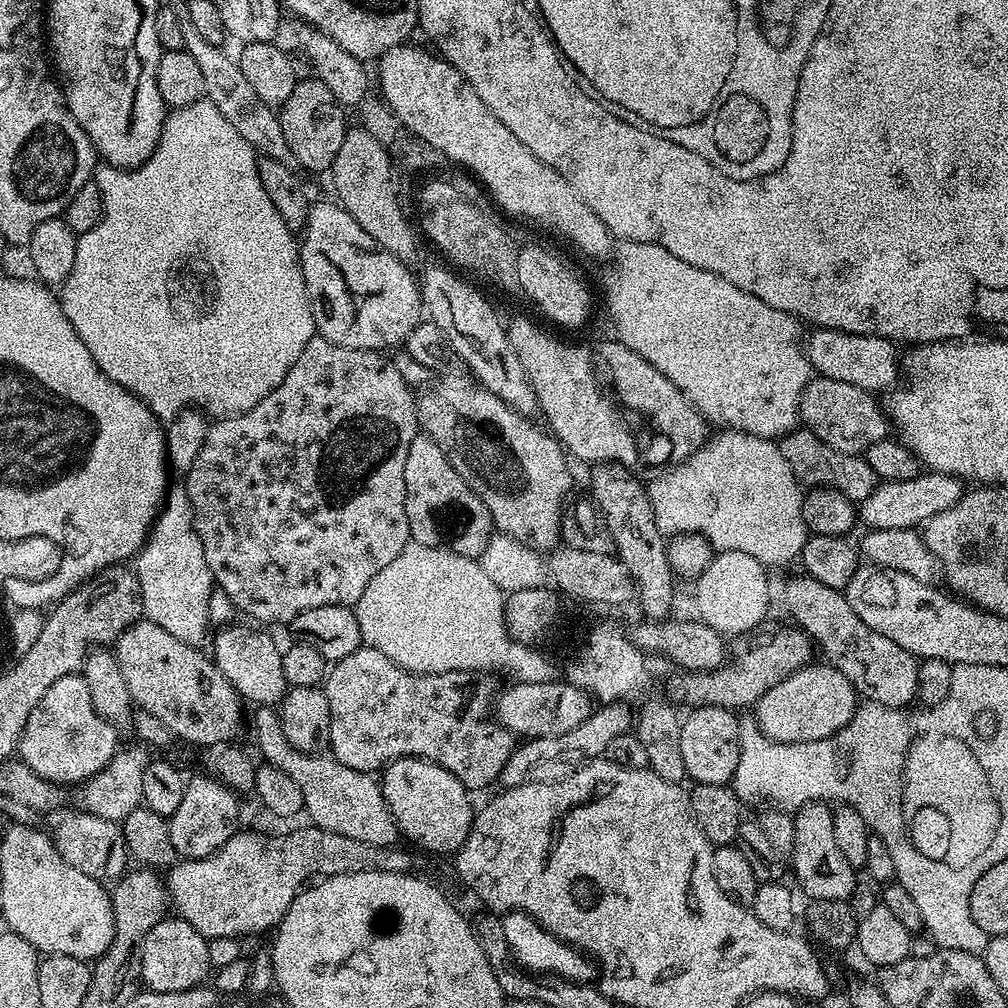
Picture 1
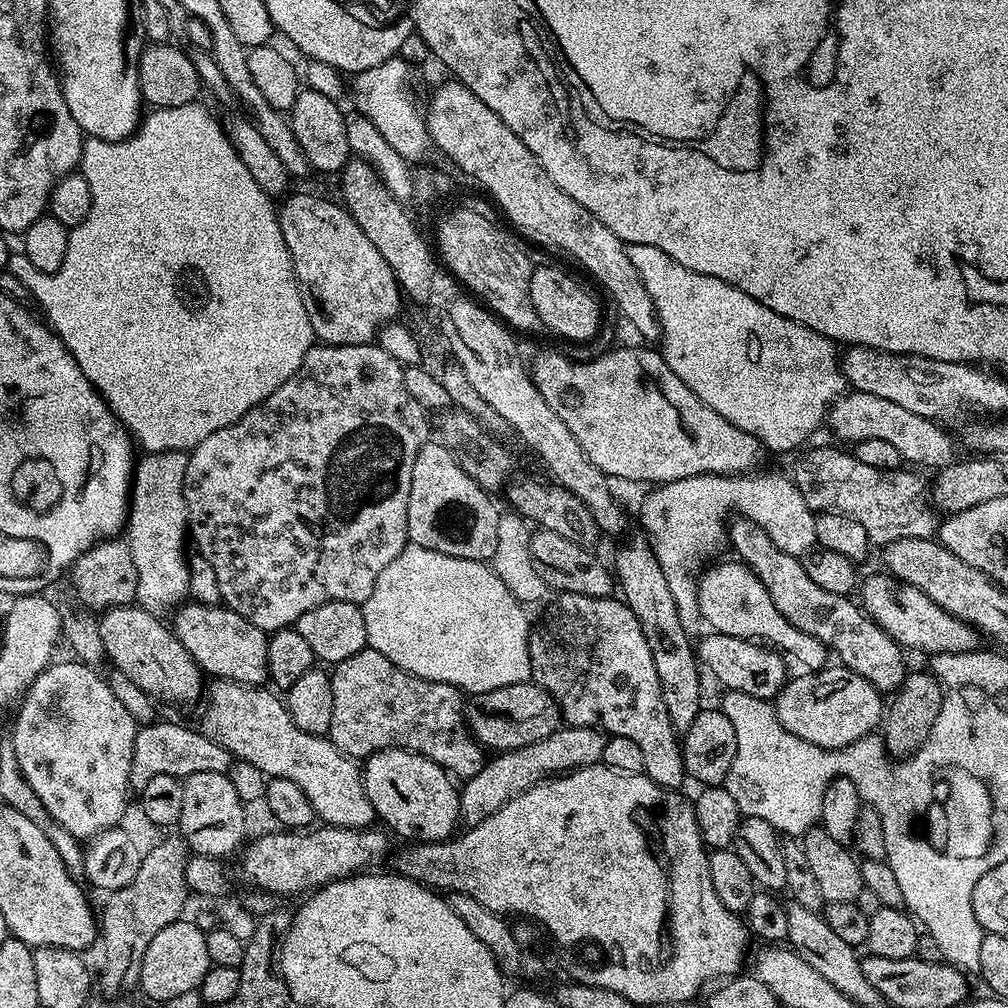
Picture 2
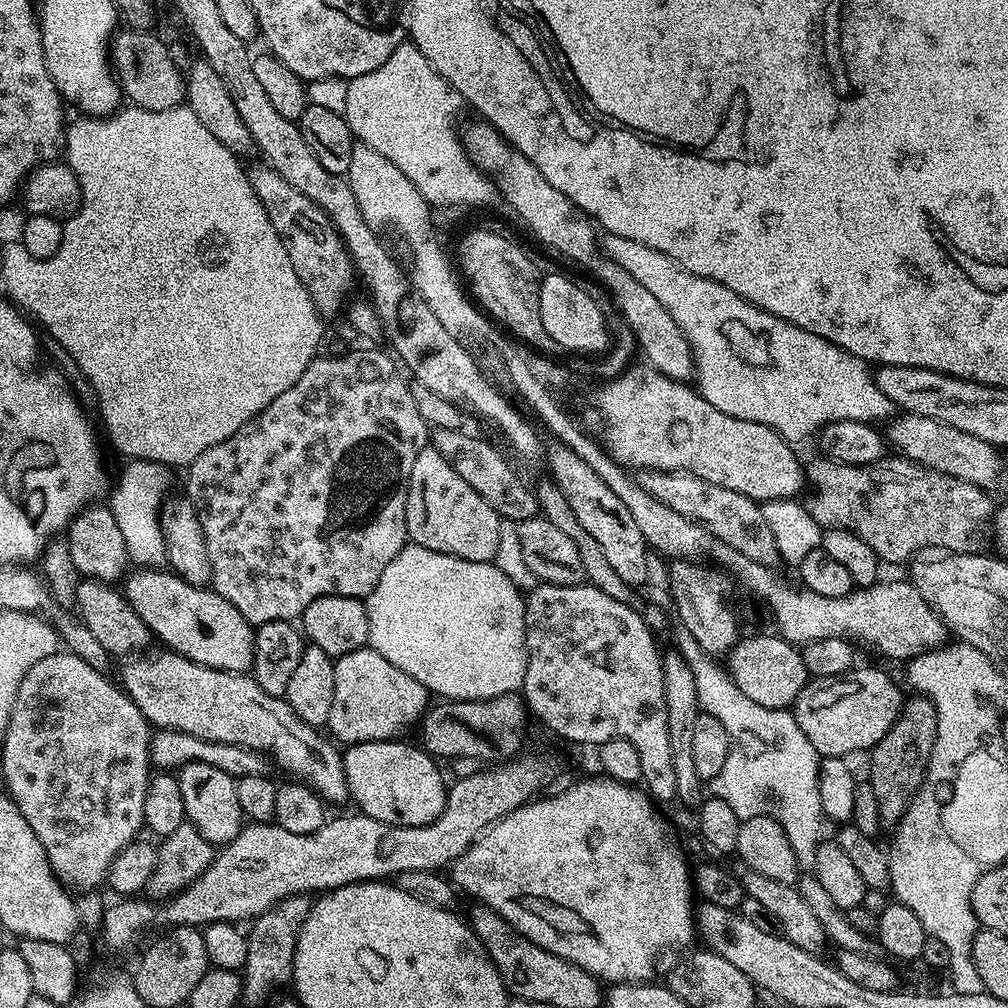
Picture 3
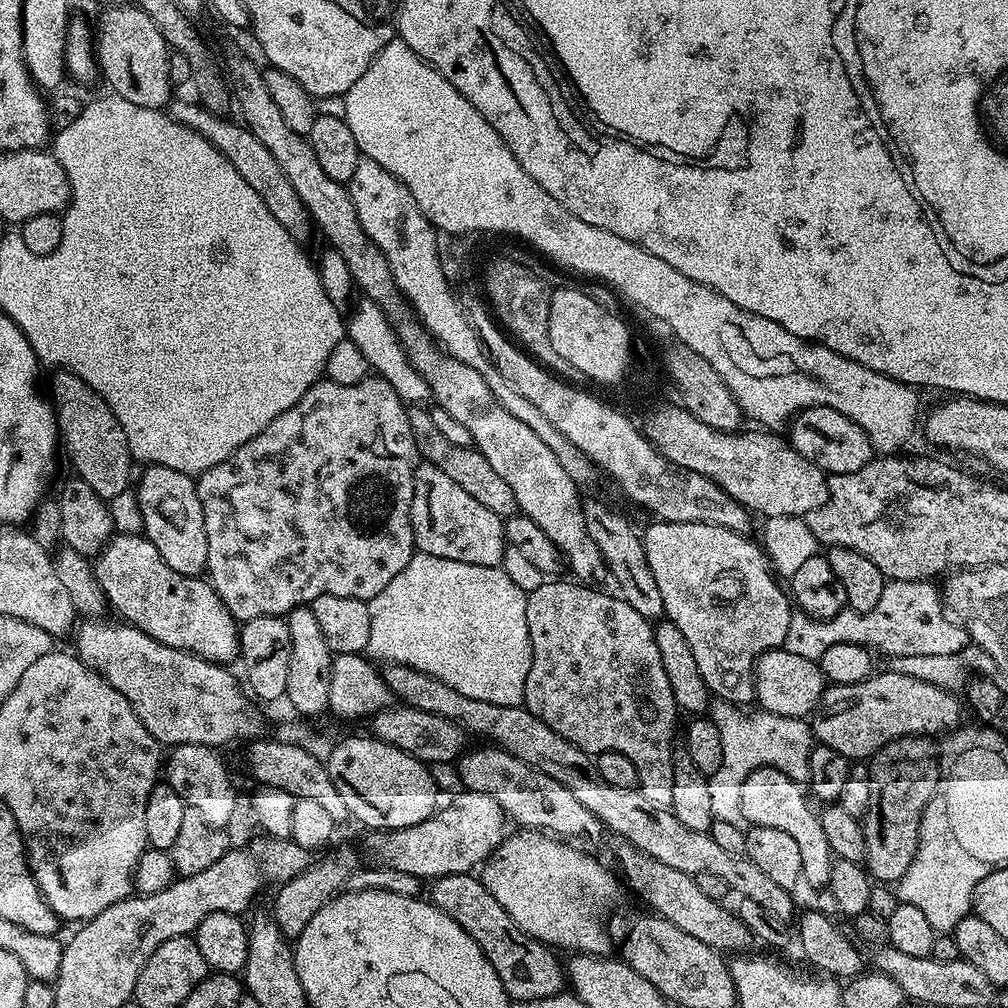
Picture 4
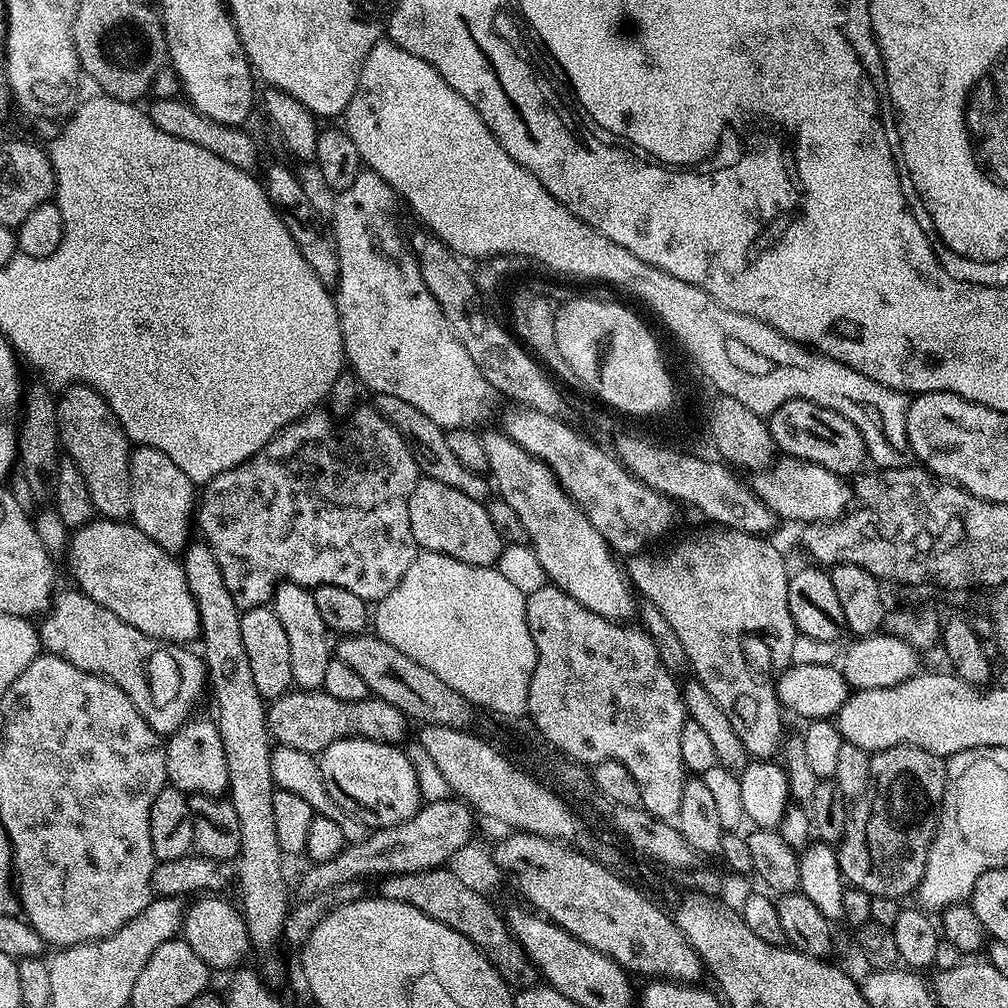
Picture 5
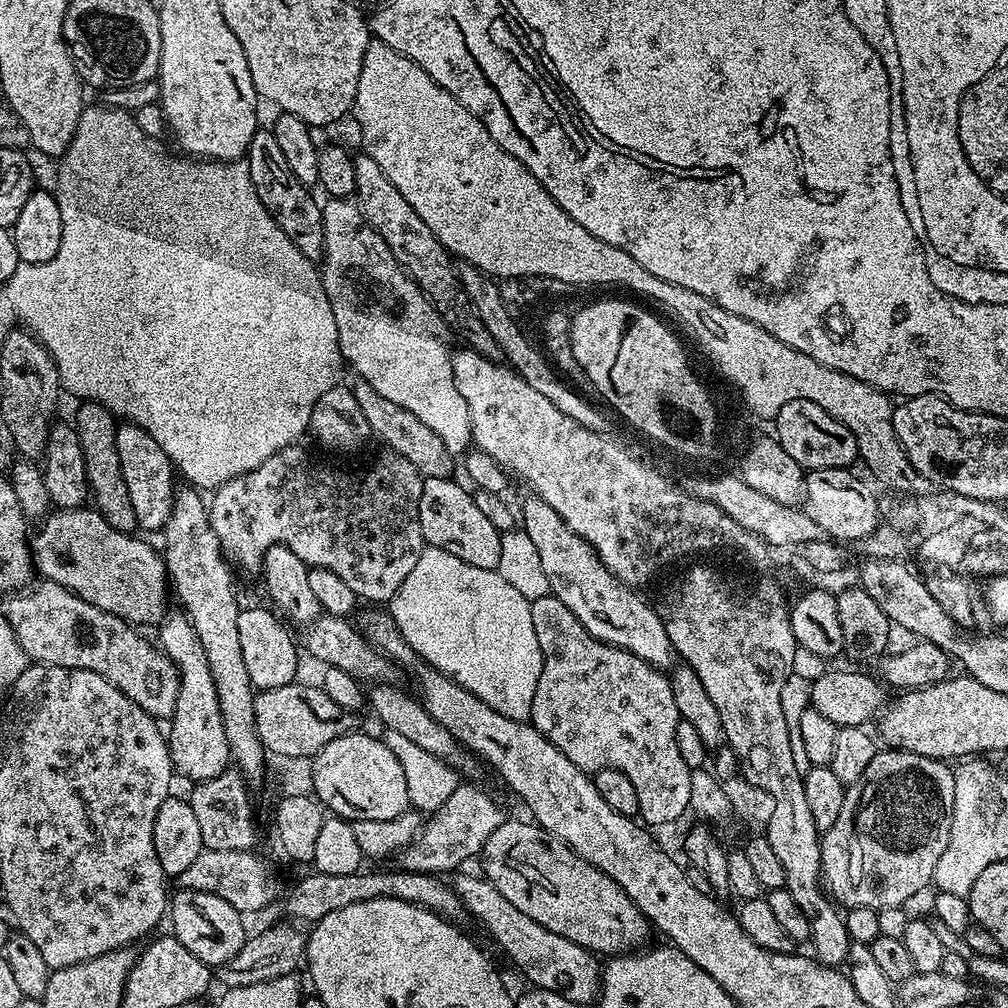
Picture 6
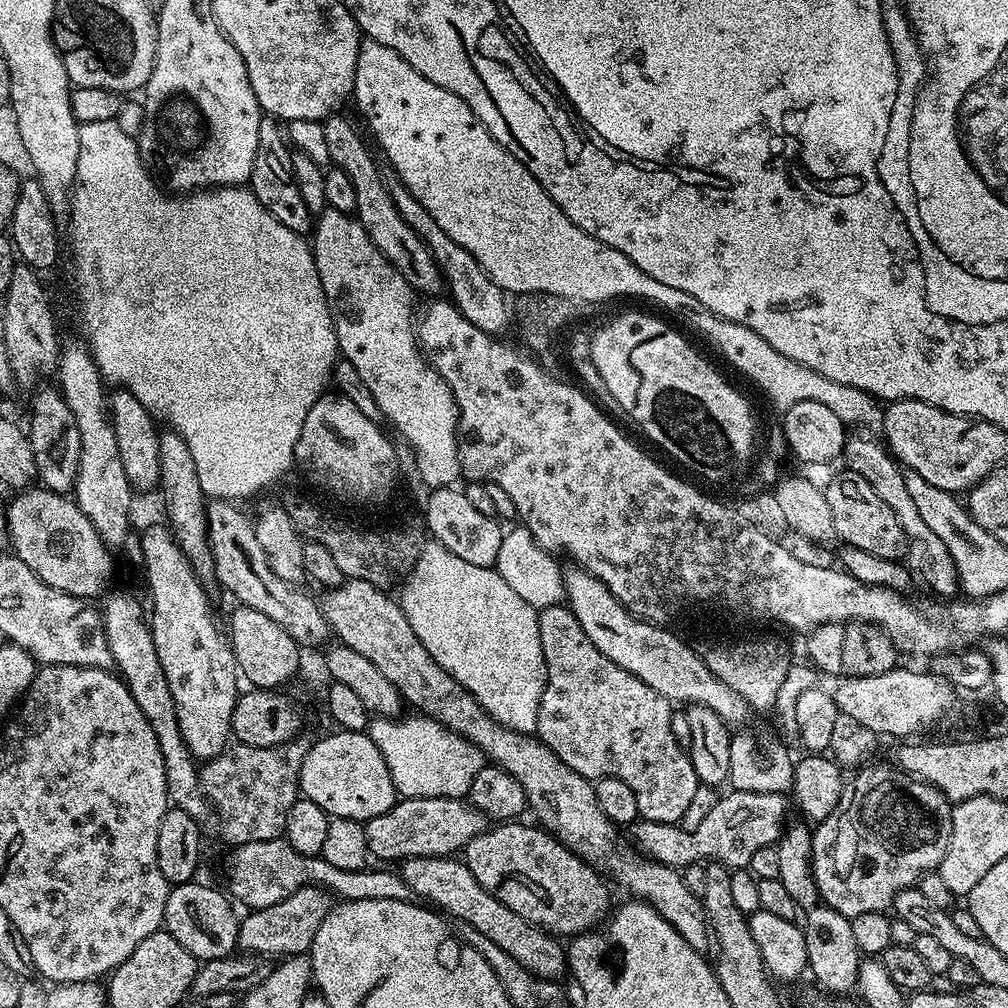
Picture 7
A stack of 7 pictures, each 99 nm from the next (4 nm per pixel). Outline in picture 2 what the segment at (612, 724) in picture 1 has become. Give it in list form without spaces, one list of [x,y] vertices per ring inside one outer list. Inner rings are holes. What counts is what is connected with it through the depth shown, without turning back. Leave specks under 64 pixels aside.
[[[561,726],[554,734],[530,742],[530,746],[501,752],[485,759],[482,770],[478,770],[478,774],[463,781],[459,789],[460,820],[466,822],[465,825],[468,826],[482,822],[490,814],[506,806],[506,802],[525,792],[527,788],[533,788],[549,778],[575,772],[577,768],[589,768],[592,764],[600,763],[605,739],[605,733],[595,726],[591,728]]]

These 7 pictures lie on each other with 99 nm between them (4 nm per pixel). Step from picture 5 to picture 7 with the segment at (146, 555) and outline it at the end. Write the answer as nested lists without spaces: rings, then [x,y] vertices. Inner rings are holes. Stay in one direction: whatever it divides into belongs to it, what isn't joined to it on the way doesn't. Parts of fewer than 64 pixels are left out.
[[[43,486],[26,488],[17,491],[13,496],[16,497],[9,502],[6,515],[8,518],[8,544],[14,555],[22,562],[26,562],[26,566],[33,568],[38,574],[38,578],[42,578],[42,582],[46,582],[46,586],[50,586],[54,590],[81,598],[96,595],[99,597],[109,587],[109,585],[107,586],[108,576],[112,572],[114,552],[113,549],[104,545],[98,530],[94,530],[94,526],[90,526],[90,518],[86,518],[86,514],[82,514],[75,499],[52,492]]]

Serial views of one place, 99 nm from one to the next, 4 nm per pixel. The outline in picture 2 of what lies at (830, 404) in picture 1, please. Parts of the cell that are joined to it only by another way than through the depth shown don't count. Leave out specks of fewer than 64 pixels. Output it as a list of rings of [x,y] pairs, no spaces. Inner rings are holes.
[[[849,391],[840,399],[833,402],[826,417],[826,428],[845,445],[854,446],[858,442],[864,442],[866,438],[883,438],[898,449],[901,461],[912,464],[921,464],[924,468],[939,470],[947,467],[957,459],[956,444],[952,436],[947,432],[943,423],[922,418],[922,414],[913,414],[911,410],[905,410],[890,402],[890,398],[878,398],[874,394]]]

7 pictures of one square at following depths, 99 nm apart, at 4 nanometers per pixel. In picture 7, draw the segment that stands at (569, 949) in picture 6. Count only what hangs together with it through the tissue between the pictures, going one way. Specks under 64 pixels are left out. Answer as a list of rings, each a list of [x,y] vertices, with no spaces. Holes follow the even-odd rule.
[[[415,856],[403,861],[398,871],[406,886],[410,886],[413,897],[427,902],[433,909],[451,918],[470,922],[479,933],[486,934],[499,949],[506,950],[526,970],[548,980],[565,975],[566,952],[561,941],[543,928],[535,928],[530,922],[526,922],[526,918],[514,914],[510,906],[502,906],[502,902],[498,902],[498,898],[494,898],[494,894],[486,891],[478,878],[470,874],[463,859],[450,856]]]

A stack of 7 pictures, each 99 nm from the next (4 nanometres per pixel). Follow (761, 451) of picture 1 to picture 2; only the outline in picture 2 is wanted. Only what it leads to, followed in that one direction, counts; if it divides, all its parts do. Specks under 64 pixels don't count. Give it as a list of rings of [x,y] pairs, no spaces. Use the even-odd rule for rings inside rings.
[[[776,472],[741,473],[738,476],[696,475],[686,479],[678,479],[653,487],[651,492],[640,504],[640,522],[648,532],[655,557],[662,567],[662,574],[666,577],[666,584],[670,587],[670,594],[678,611],[679,625],[684,633],[689,636],[701,635],[706,628],[698,606],[697,586],[698,577],[705,567],[704,562],[716,553],[726,542],[726,524],[722,520],[729,510],[734,514],[747,517],[753,521],[774,542],[783,553],[791,556],[803,557],[816,544],[814,534],[815,513],[806,505],[806,500],[798,490],[791,477],[780,475]]]

